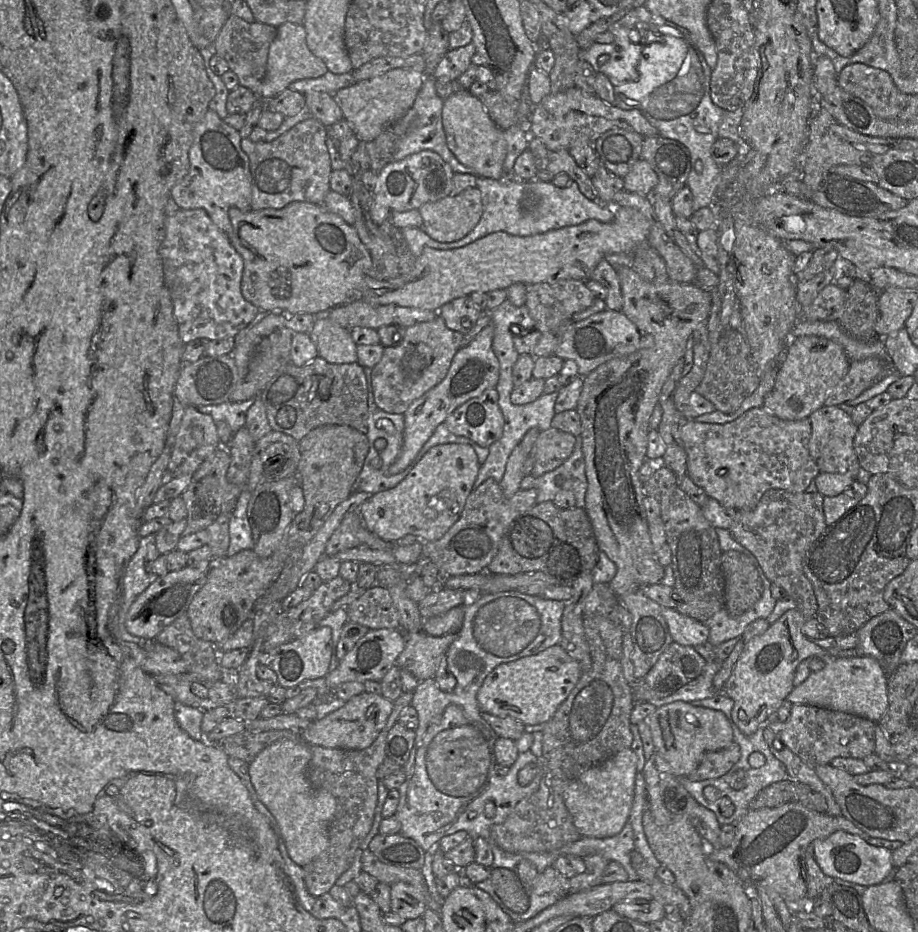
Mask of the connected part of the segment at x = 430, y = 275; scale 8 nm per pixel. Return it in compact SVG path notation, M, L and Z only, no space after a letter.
M614 207L614 218L608 223L590 219L578 225L565 226L531 236L494 232L462 248L447 250L426 248L416 258L414 268L408 274L402 274L390 280L377 280L366 276L361 282L361 299L371 305L394 304L439 311L444 304L456 298L469 296L473 292L488 293L506 289L514 283L525 285L553 283L561 279L586 281L590 279L593 270L606 254L634 254L638 247L648 243L648 234L649 223L646 217L631 207Z

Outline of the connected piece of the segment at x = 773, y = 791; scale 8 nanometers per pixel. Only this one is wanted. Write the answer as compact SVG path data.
M794 780L773 783L757 794L750 802L749 809L759 810L795 803L802 797L806 797L811 791L812 789L808 785Z

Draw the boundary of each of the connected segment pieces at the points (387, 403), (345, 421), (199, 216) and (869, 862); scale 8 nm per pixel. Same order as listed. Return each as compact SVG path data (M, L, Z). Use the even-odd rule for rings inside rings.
M439 313L433 321L407 327L402 342L384 348L380 362L371 369L376 405L387 413L404 414L414 400L444 379L464 337L449 329Z
M319 355L303 366L296 366L290 362L272 377L256 397L261 398L265 405L271 429L290 435L298 442L313 429L328 424L348 425L366 435L368 432L367 380L364 368L359 362L334 364ZM319 375L329 377L332 380L331 392L327 400L321 399L317 394Z
M178 209L173 215L165 218L165 236L160 246L160 256L163 263L164 281L170 293L173 302L173 313L178 324L178 332L184 344L199 338L208 340L219 340L224 338L234 338L241 330L243 330L259 313L264 313L255 305L247 301L241 293L241 280L244 269L242 257L229 241L229 237L223 233L210 219L207 212L203 209Z
M836 831L827 838L816 839L813 843L814 858L827 876L869 887L883 883L894 869L892 851L869 845L867 841L845 831Z

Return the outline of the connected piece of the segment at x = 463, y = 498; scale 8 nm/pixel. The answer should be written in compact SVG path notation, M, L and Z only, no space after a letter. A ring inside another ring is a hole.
M448 443L433 446L400 483L372 495L361 505L360 514L365 527L393 543L410 534L424 542L441 539L460 518L480 466L476 452L469 445Z

